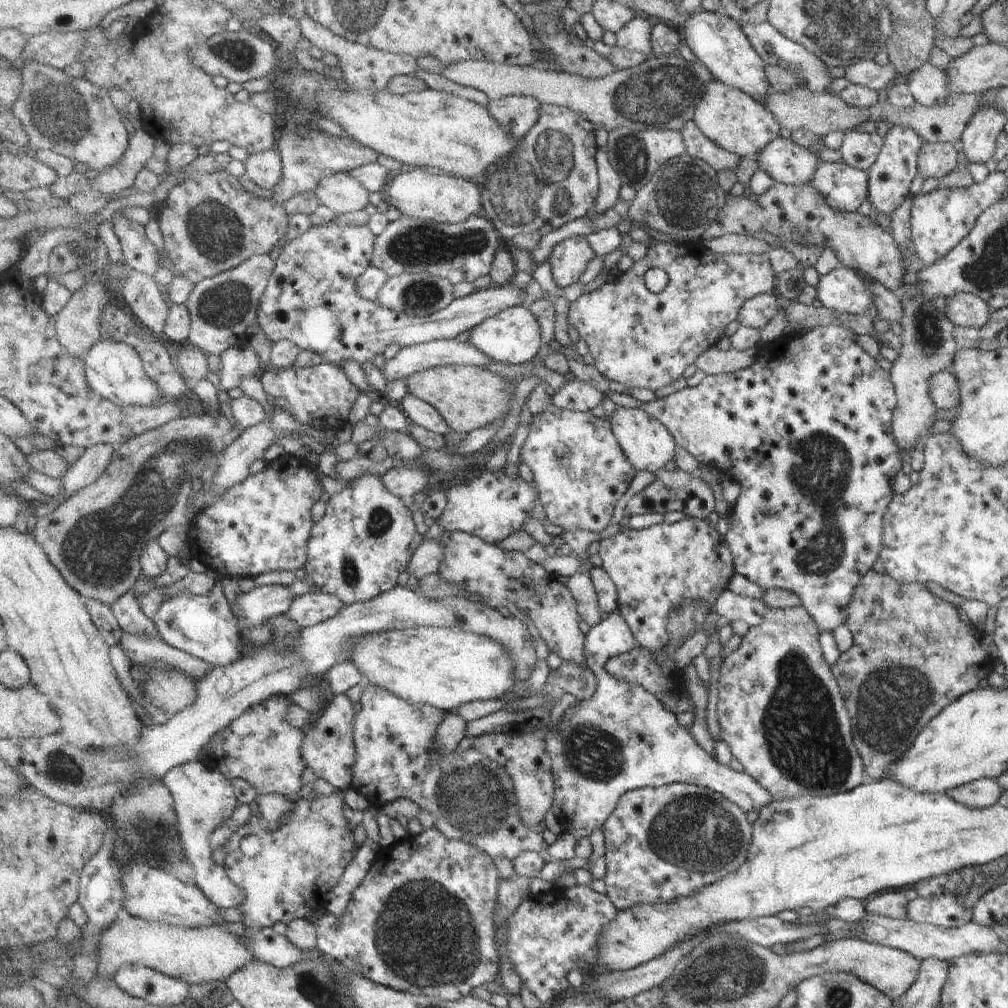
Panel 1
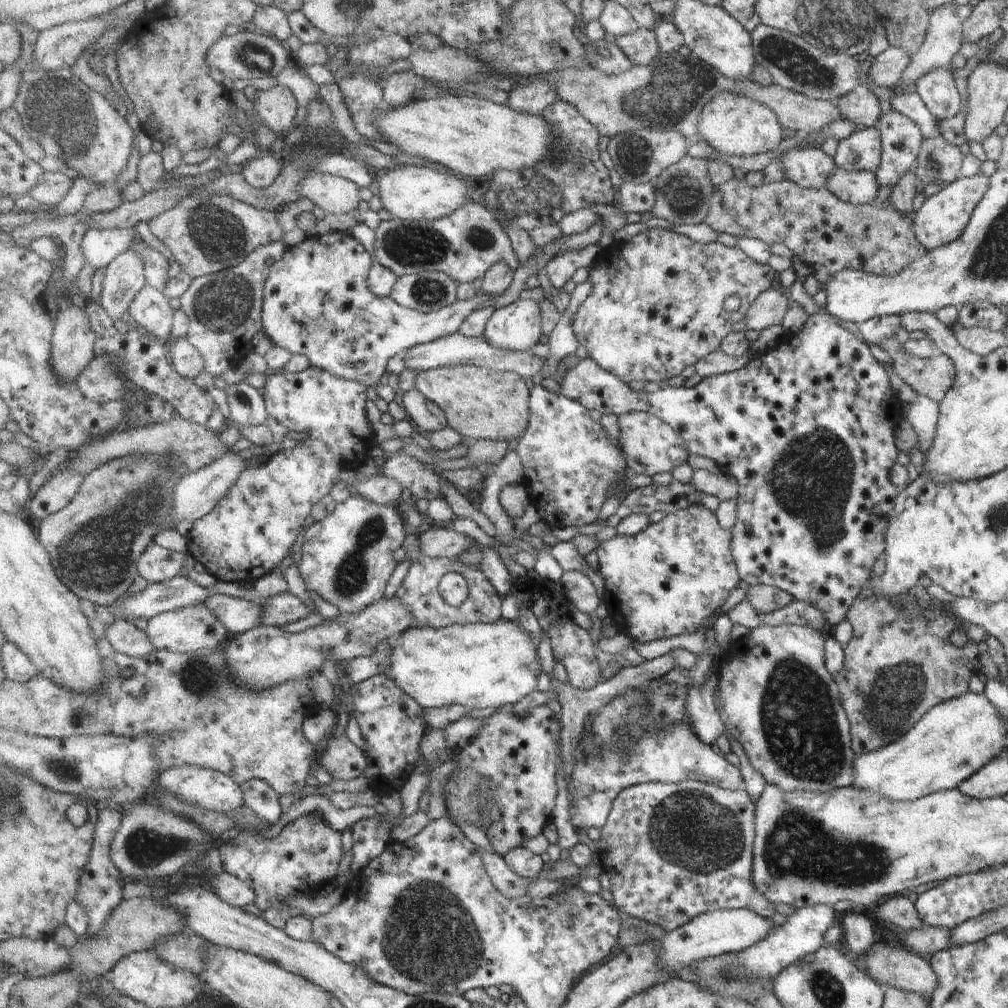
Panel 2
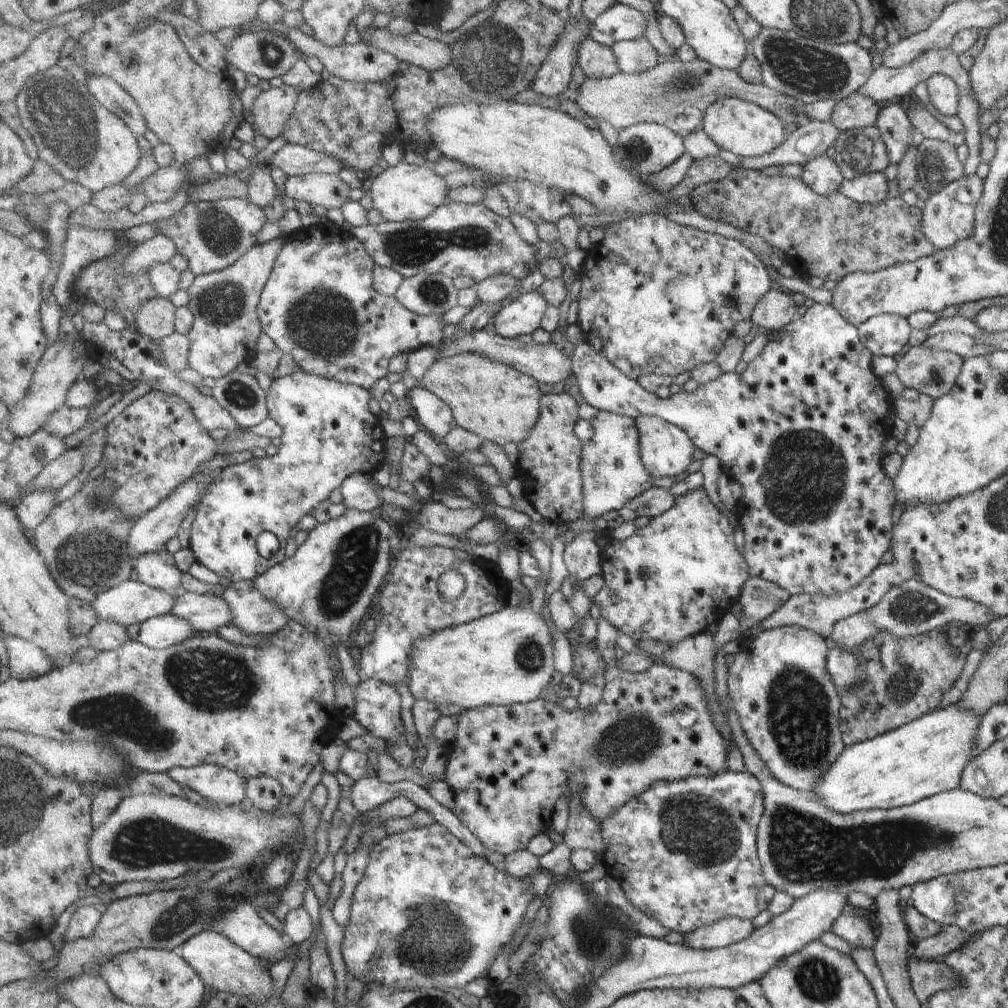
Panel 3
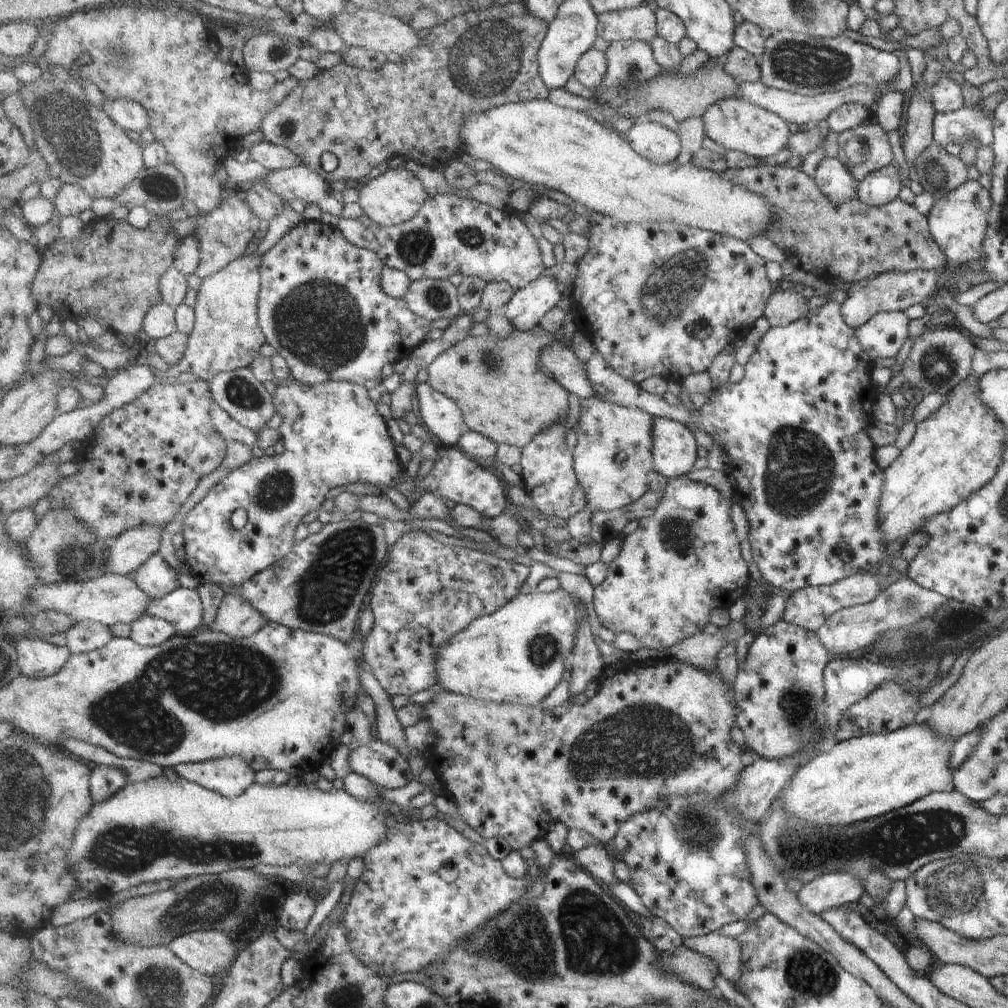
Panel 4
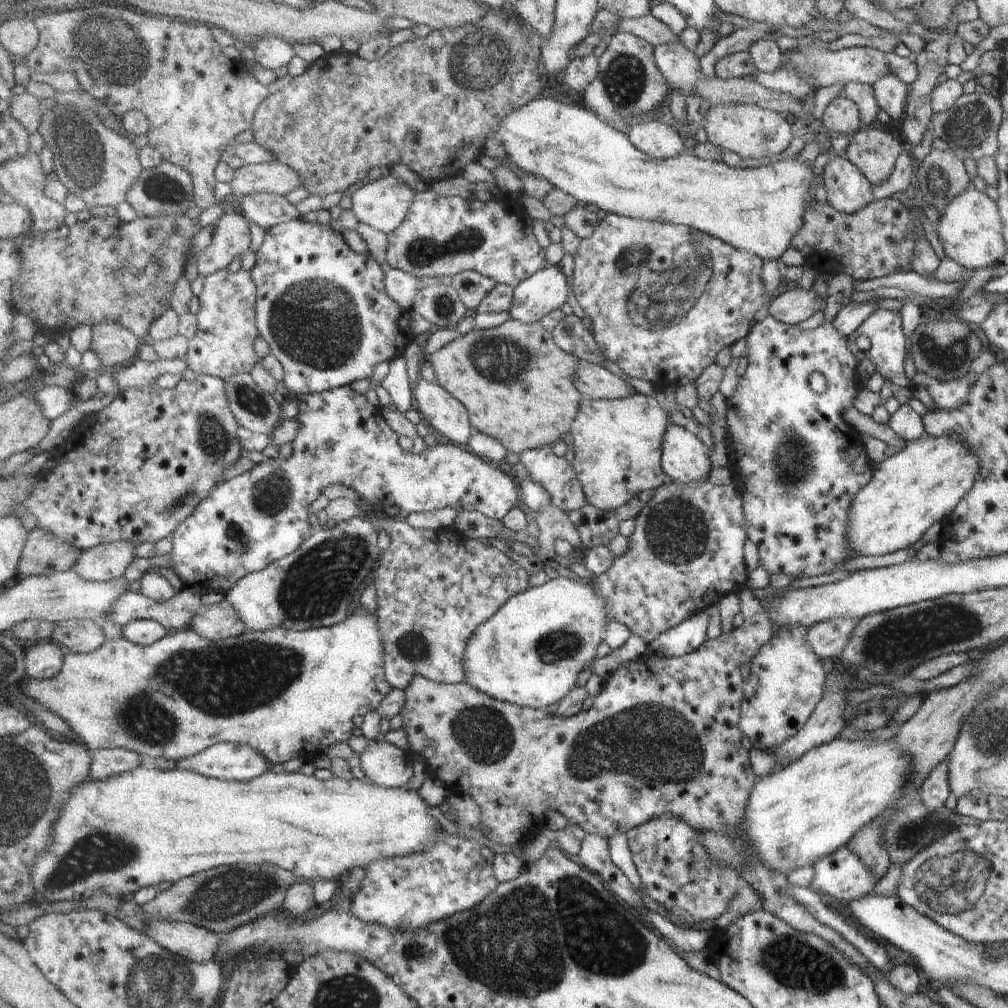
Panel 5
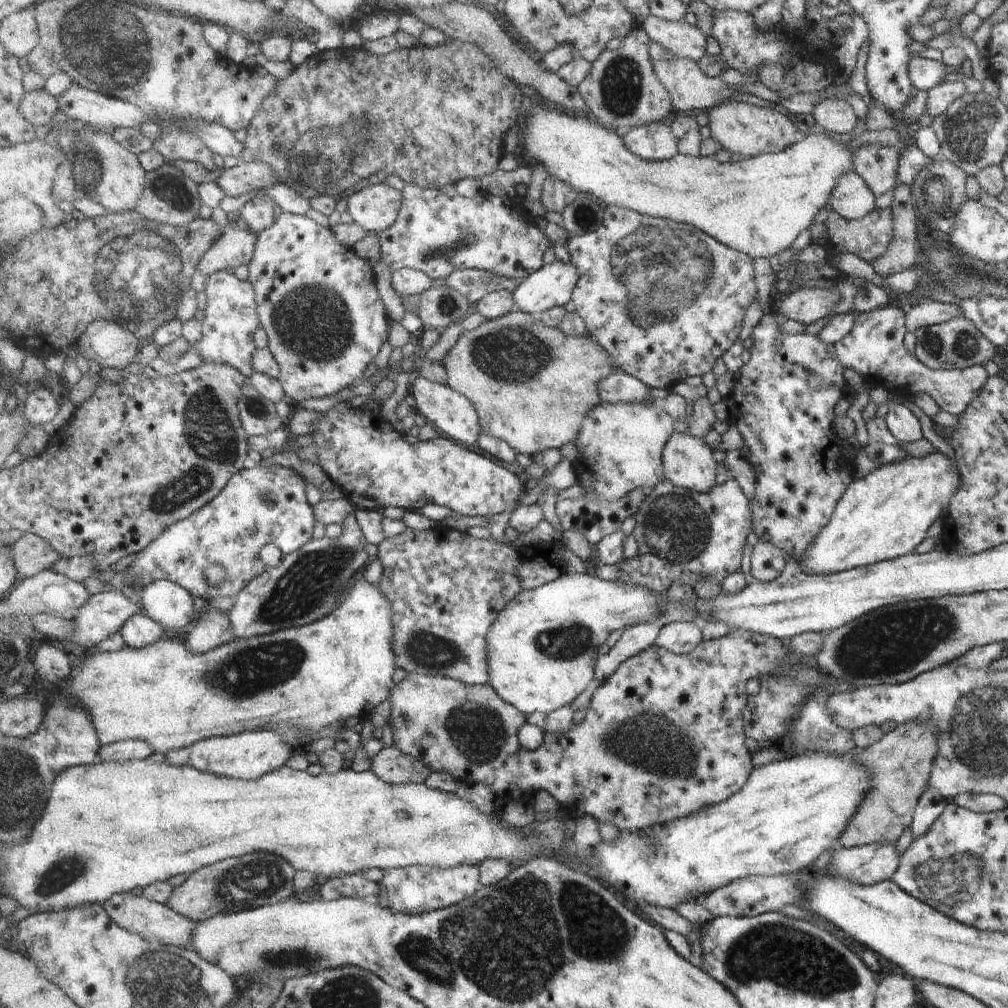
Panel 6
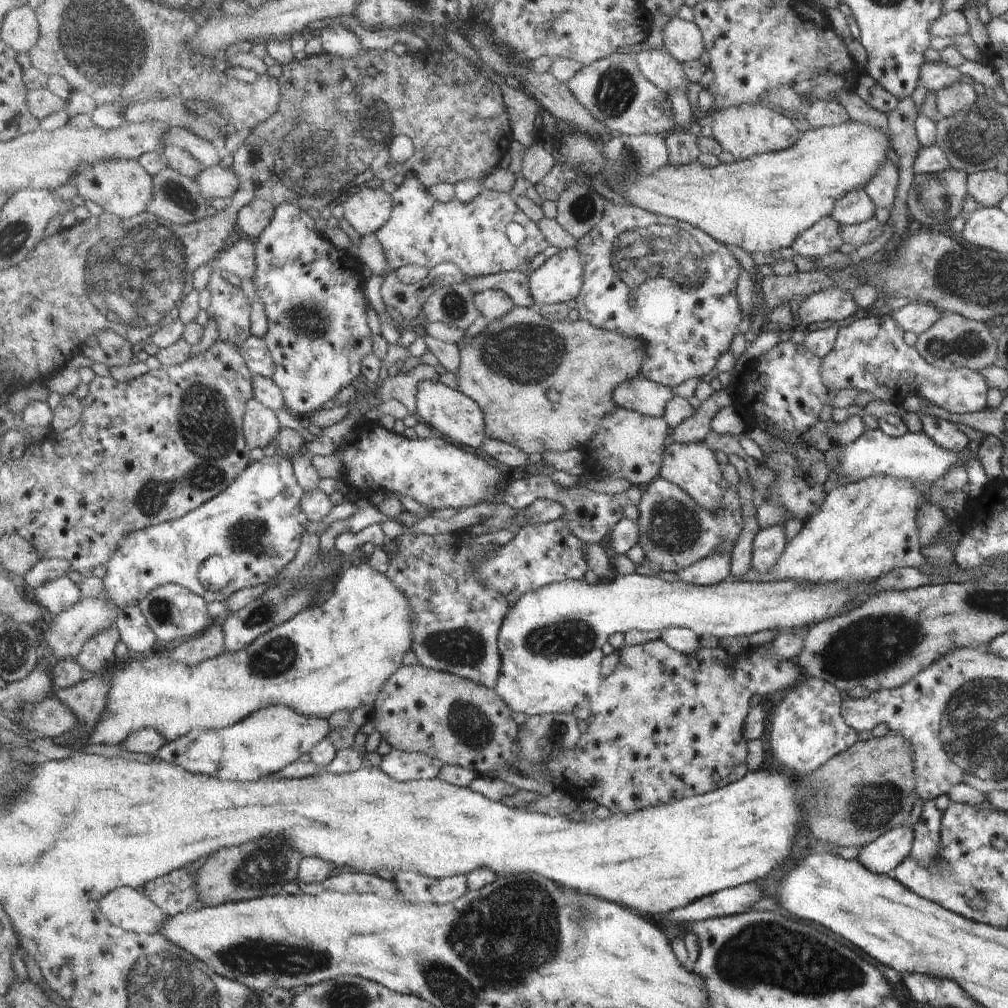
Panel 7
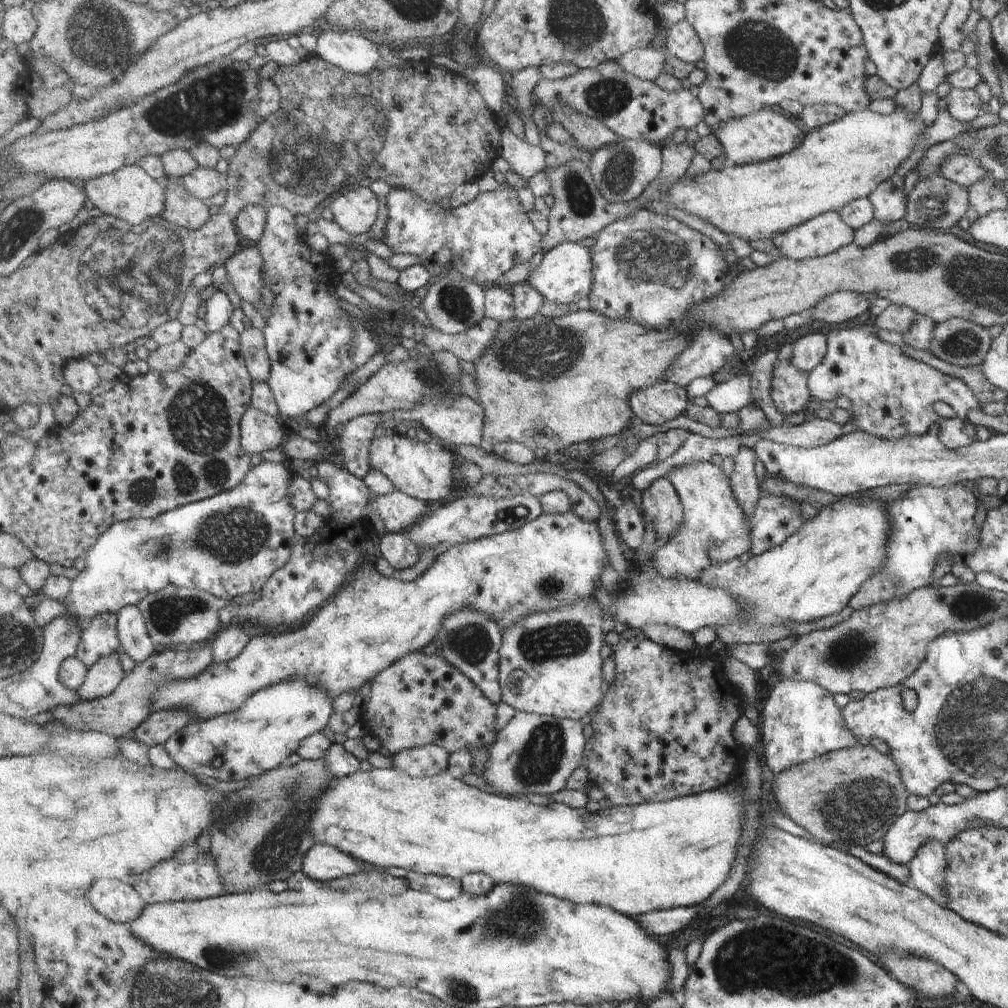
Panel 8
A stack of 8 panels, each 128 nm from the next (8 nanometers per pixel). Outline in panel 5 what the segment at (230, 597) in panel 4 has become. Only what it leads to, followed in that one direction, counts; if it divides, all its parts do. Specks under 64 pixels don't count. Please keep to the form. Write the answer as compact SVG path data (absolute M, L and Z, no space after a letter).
M226 598L212 605L203 605L201 612L195 615L191 628L212 641L236 637L246 631L239 612Z

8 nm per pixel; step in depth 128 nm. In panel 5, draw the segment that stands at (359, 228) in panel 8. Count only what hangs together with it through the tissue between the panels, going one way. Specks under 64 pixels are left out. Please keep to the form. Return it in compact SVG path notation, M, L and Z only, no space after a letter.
M392 172L386 177L375 177L373 182L364 183L352 195L352 212L356 218L368 225L377 227L385 234L399 228L410 213L417 192L404 180Z

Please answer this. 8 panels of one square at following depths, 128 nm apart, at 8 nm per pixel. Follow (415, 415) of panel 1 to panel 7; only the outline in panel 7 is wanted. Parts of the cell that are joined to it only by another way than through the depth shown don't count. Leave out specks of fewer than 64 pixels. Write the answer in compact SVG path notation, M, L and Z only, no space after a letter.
M424 381L418 384L417 391L418 410L420 419L433 431L443 433L446 437L453 438L458 445L466 447L479 448L481 450L486 438L486 422L484 411L464 392L453 387L448 387L441 381Z

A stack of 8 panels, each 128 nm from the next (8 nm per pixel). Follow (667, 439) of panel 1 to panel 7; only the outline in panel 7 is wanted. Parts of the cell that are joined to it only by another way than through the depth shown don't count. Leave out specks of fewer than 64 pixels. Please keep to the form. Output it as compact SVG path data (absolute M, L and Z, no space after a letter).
M671 443L664 450L664 461L660 476L673 484L679 485L684 491L687 491L693 500L711 513L718 511L723 504L723 476L717 472L719 466L713 458L713 454L703 446L697 443Z

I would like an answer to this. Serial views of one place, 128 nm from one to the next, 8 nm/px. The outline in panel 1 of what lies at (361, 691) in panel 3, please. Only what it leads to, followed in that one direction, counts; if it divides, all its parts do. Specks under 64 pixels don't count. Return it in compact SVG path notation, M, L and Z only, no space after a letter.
M371 683L364 685L360 702L362 707L356 712L353 723L356 766L353 769L352 788L362 794L371 806L381 807L408 798L418 804L421 810L432 814L435 818L433 826L441 834L454 841L472 844L492 859L513 861L524 852L542 854L550 847L540 832L525 824L518 806L514 780L504 766L473 746L466 750L457 747L450 753L433 752L440 739L438 730L449 712L430 704L413 705Z

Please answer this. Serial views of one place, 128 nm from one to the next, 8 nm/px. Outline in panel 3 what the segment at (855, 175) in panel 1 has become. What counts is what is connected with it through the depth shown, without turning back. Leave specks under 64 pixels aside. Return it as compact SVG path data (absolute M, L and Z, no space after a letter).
M869 173L852 179L843 179L837 192L862 205L874 205L885 198L887 181L883 173Z

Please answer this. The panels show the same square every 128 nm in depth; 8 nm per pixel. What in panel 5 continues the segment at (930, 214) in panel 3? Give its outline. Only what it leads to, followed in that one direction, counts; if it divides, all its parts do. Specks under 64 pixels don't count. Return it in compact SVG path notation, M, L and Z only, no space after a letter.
M969 186L952 201L947 202L938 213L936 231L945 256L959 264L963 269L977 270L991 263L1000 263L1007 248L1000 236L1001 220L996 202L987 197L985 192Z

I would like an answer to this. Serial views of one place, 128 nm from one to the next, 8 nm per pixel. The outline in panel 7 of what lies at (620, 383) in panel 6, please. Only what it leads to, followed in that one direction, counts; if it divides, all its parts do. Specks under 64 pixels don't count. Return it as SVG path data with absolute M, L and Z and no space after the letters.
M639 376L617 385L612 399L617 407L623 407L648 417L663 417L668 402L674 396L671 387Z

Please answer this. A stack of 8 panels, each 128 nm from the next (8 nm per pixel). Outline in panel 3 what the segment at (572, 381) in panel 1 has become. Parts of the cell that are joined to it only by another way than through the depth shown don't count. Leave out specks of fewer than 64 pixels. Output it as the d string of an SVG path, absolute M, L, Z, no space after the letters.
M815 303L806 308L802 316L779 329L774 341L767 342L759 354L747 363L741 374L736 371L721 373L714 381L697 386L692 392L681 389L670 395L668 399L661 399L654 393L649 393L639 386L639 382L629 378L619 370L605 355L602 355L589 341L583 340L575 348L572 356L572 380L578 386L584 401L608 413L628 416L636 419L643 415L655 415L665 419L675 426L681 427L692 438L697 450L703 454L711 454L719 460L722 471L732 478L742 490L737 508L737 521L743 532L744 561L748 564L750 577L757 577L764 581L780 586L790 595L836 595L857 586L878 564L879 558L889 549L891 540L891 510L895 504L892 480L881 468L881 457L887 454L884 441L888 438L892 426L892 400L889 392L882 385L880 378L872 371L873 355L865 348L858 336L858 330L845 322L840 314L830 305Z

